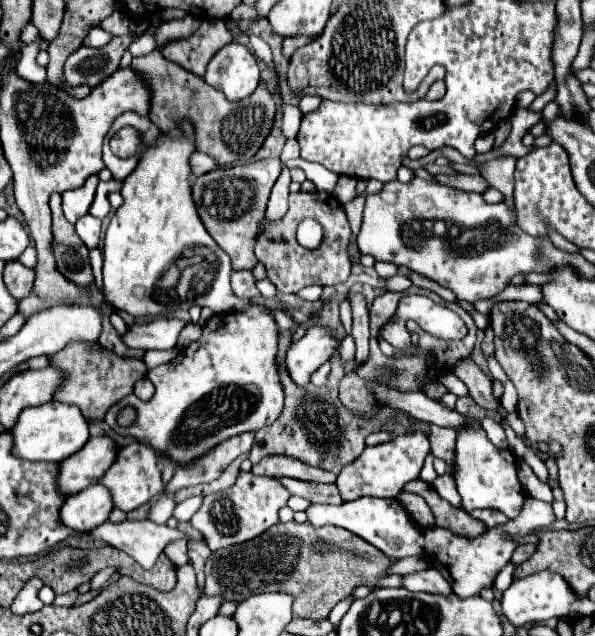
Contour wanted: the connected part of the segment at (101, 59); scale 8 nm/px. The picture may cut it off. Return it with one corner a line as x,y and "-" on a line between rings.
123,35
113,37
109,45
101,49
79,47
65,61
65,85
75,87
87,83
91,87
97,87
103,79
119,69
119,61
131,41
133,39
129,35

